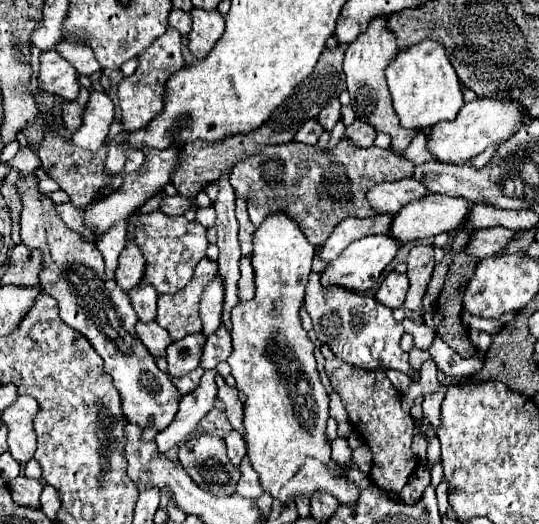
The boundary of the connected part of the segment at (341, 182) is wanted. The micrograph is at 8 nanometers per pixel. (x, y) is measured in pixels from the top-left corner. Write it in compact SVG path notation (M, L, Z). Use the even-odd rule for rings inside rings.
M348 137L332 149L290 141L284 145L268 145L262 153L238 161L230 171L230 183L236 195L248 199L248 215L254 225L260 225L268 211L284 209L298 221L312 245L324 243L334 227L346 217L376 215L366 201L366 191L380 181L396 181L412 177L414 163L404 155L388 149L358 147Z

